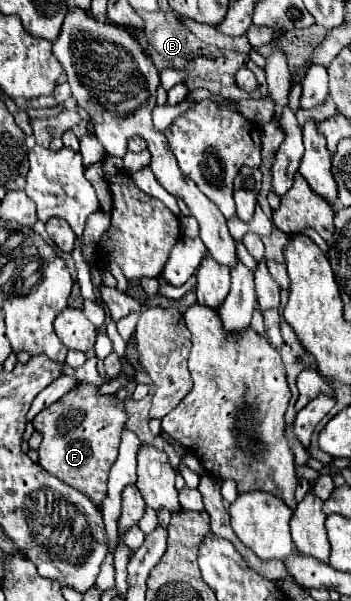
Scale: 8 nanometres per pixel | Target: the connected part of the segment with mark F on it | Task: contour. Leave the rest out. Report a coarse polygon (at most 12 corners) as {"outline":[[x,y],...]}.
{"outline":[[78,383],[34,417],[40,465],[98,509],[124,403]]}

